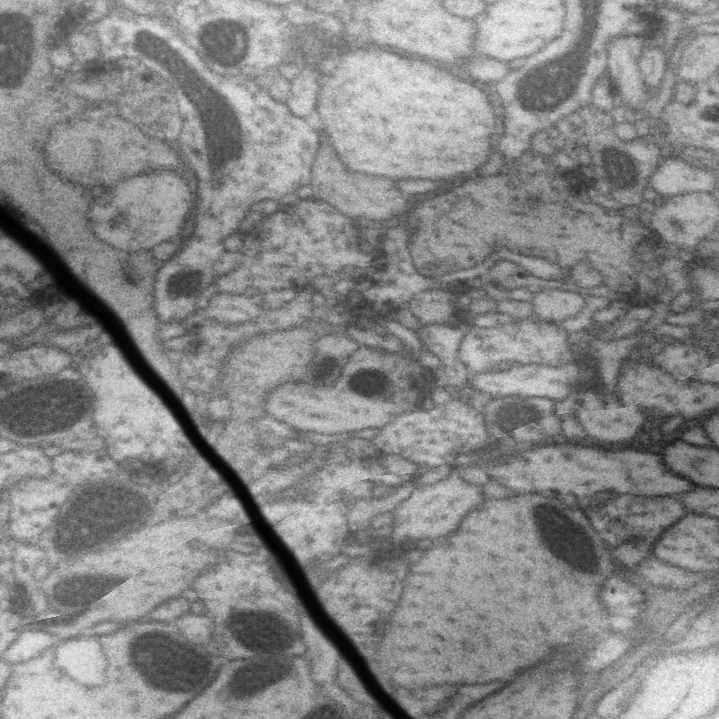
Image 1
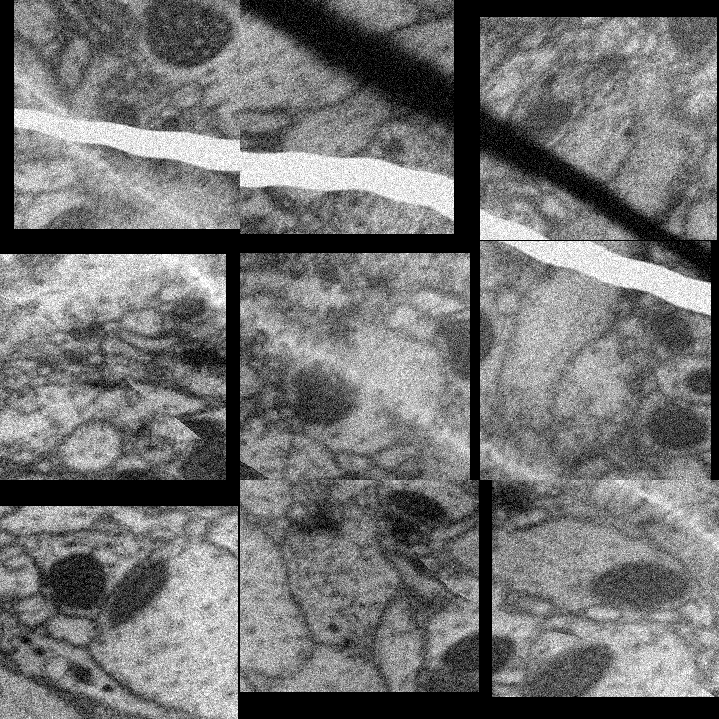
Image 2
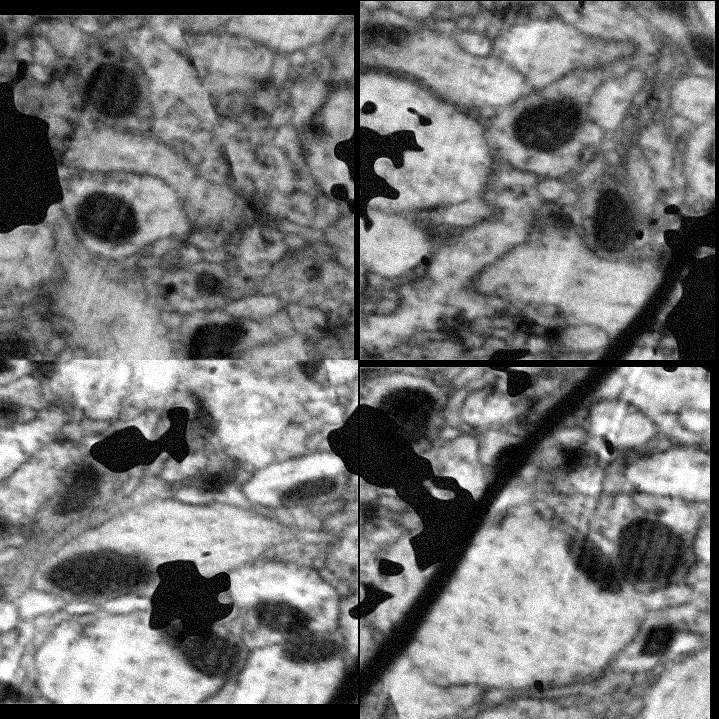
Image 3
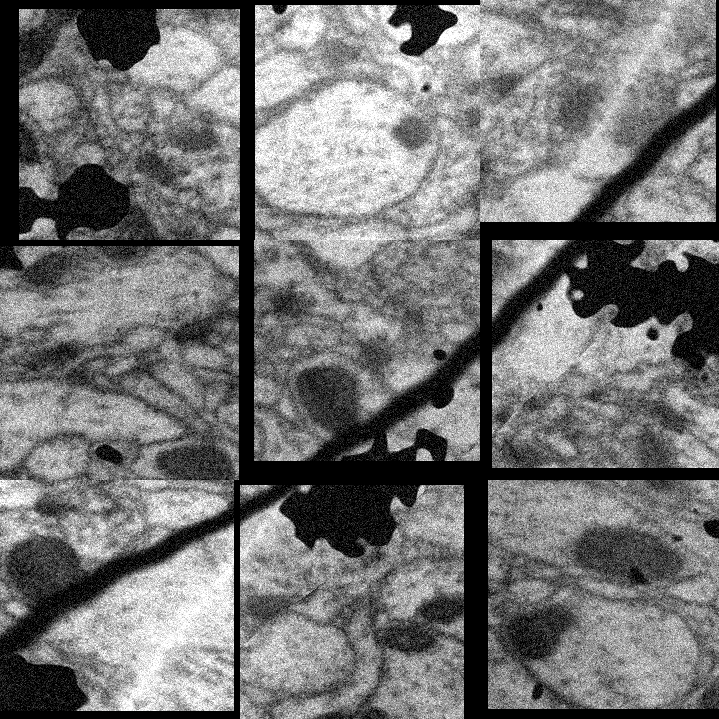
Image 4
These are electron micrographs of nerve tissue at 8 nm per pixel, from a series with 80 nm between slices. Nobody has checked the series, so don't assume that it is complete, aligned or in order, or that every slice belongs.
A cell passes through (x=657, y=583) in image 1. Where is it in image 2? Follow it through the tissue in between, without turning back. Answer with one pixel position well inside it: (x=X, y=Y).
(x=35, y=611)

